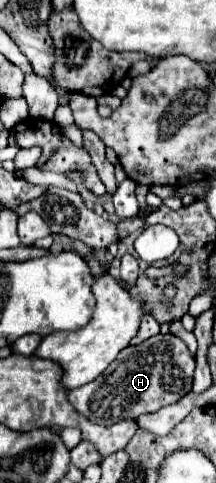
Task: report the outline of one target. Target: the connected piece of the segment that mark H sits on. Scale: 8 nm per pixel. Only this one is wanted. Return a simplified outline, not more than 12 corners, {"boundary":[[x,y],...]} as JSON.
{"boundary":[[176,335],[122,349],[68,391],[88,421],[114,425],[190,393],[194,357]]}

